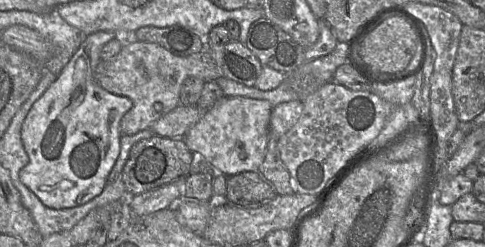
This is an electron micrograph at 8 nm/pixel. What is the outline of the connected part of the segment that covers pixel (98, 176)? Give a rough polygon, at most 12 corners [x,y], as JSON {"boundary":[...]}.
{"boundary":[[84,37],[21,127],[21,182],[47,207],[104,189],[132,101]]}

